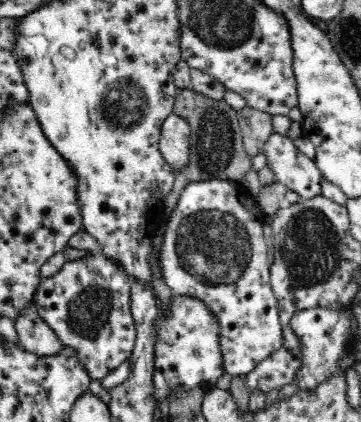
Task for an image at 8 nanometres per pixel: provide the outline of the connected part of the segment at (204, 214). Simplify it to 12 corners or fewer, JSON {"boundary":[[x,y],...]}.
{"boundary":[[191,182],[158,266],[215,314],[225,372],[284,342],[264,213],[240,182]]}

